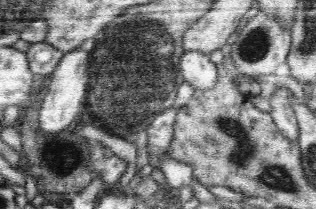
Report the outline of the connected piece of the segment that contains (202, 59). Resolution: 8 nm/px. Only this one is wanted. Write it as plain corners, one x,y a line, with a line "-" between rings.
184,50
179,57
178,69
194,89
210,89
218,79
218,67
210,60
210,54

